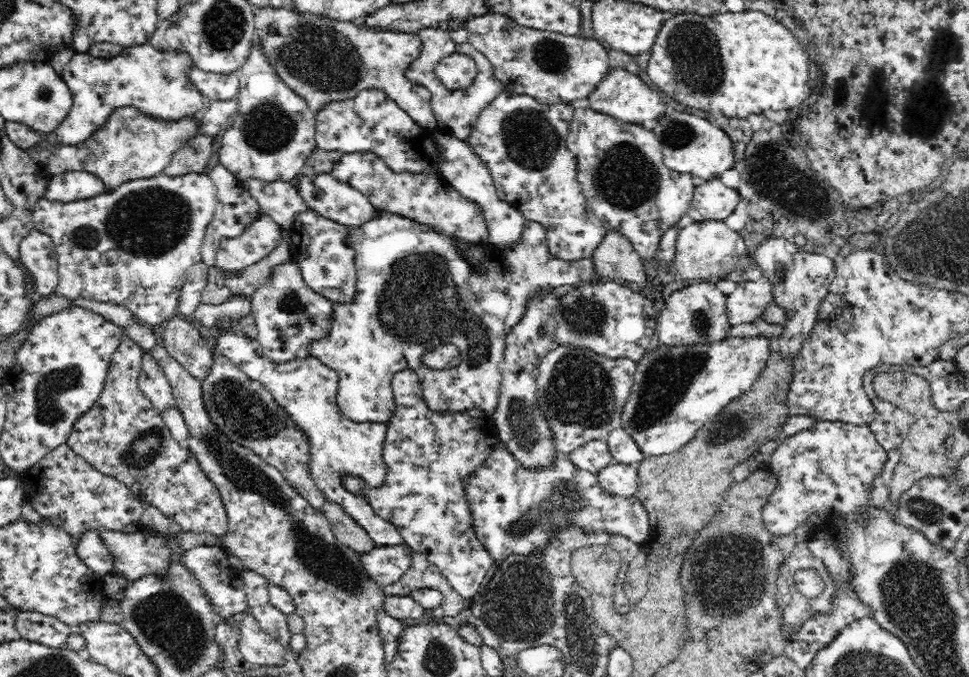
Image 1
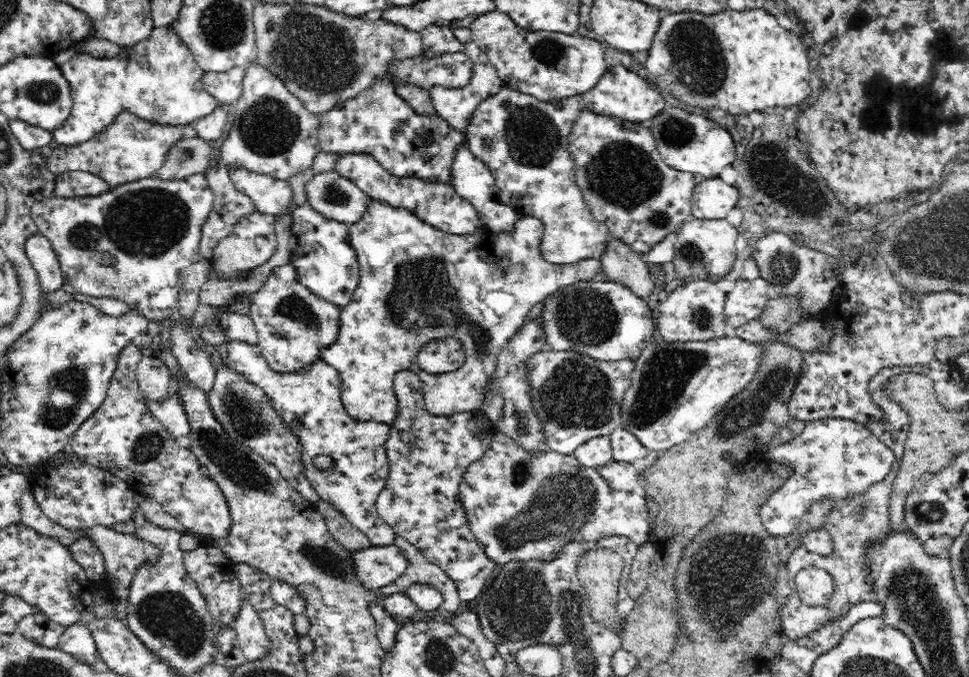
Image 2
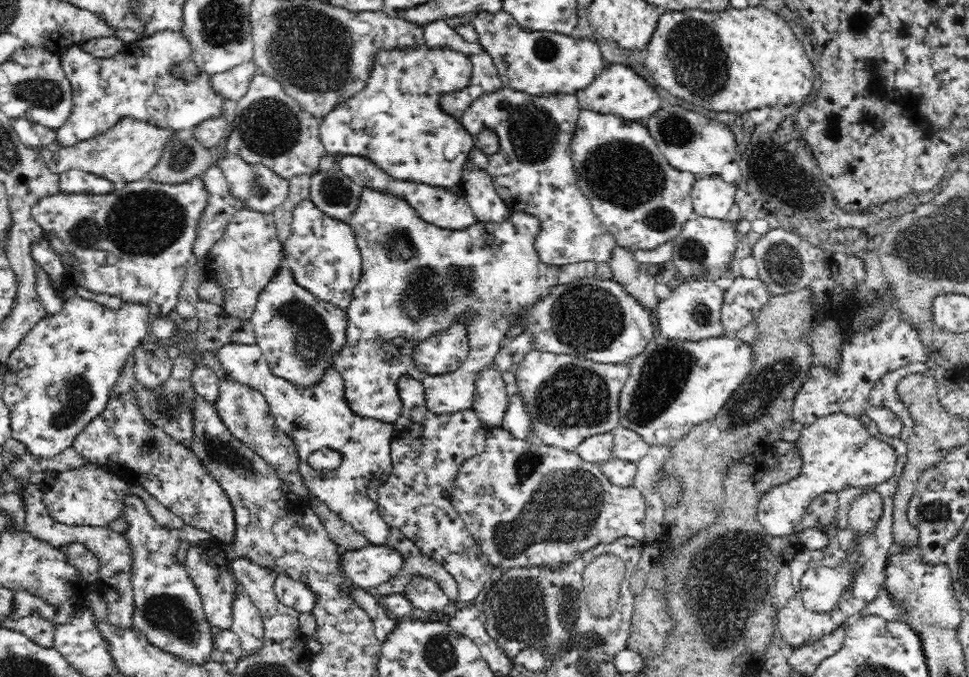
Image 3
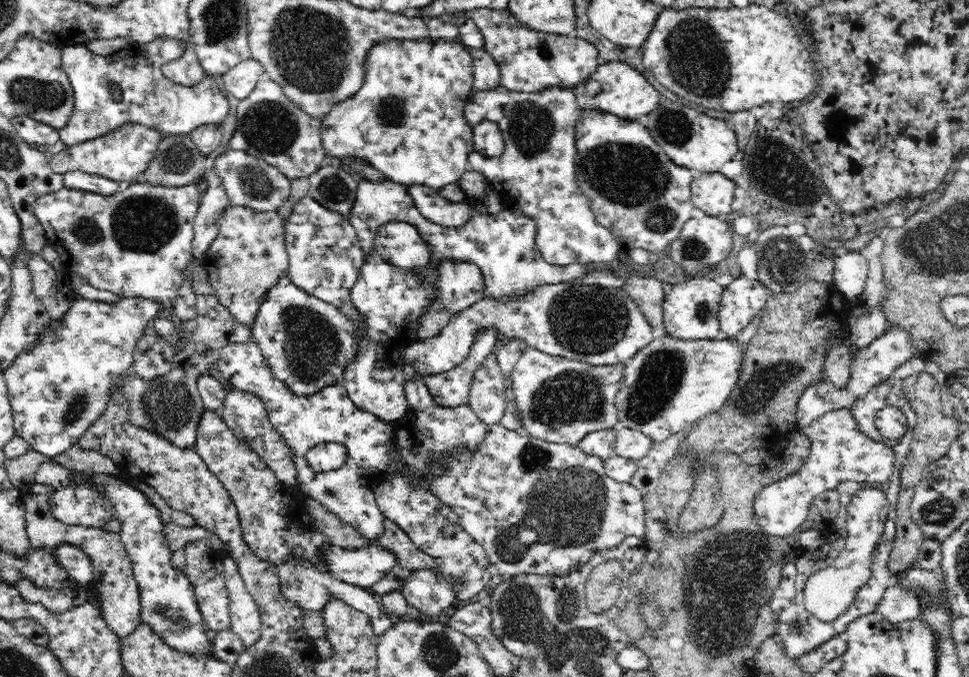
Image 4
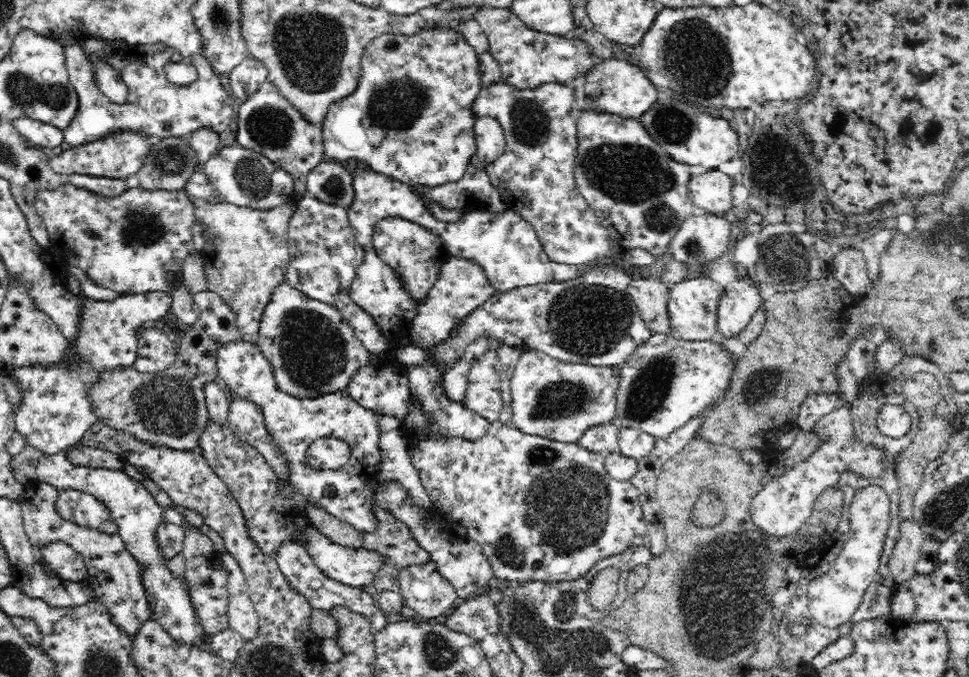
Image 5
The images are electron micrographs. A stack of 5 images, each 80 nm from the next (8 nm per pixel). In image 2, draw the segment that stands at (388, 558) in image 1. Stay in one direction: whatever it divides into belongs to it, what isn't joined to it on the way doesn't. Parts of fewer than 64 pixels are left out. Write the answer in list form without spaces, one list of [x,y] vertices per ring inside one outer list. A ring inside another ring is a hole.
[[[392,544],[351,551],[349,557],[357,581],[372,592],[396,581],[407,567],[406,557]]]

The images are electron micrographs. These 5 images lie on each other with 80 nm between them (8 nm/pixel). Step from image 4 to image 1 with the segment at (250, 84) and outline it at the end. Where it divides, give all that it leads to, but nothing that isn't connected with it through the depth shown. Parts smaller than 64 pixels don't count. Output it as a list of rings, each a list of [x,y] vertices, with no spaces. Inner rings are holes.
[[[196,66],[190,70],[192,83],[208,98],[218,100],[234,100],[240,88],[240,79],[236,71],[229,73],[204,72]]]

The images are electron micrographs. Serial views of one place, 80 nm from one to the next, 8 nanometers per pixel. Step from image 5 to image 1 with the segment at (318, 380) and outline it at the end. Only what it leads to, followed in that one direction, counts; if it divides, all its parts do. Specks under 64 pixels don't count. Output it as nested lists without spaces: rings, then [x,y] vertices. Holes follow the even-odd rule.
[[[291,260],[272,269],[270,278],[255,290],[250,302],[250,316],[258,328],[257,342],[274,364],[308,359],[311,345],[325,340],[333,330],[334,303],[308,288],[298,265]]]

